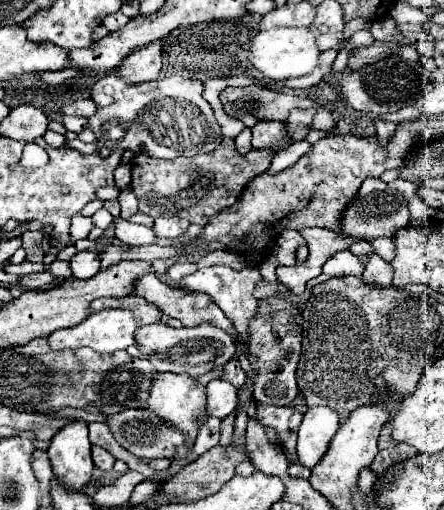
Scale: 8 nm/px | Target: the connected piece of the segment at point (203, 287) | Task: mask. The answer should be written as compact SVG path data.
M209 266L209 268L203 268L203 270L197 270L195 274L183 278L177 286L183 288L191 288L191 290L199 290L199 292L205 292L213 298L215 304L219 304L219 308L225 312L225 316L235 324L237 332L239 332L239 342L241 342L241 356L240 360L247 359L249 349L249 335L247 334L247 324L249 320L255 316L255 306L259 304L259 300L255 300L251 296L251 292L255 290L255 282L261 280L261 274L257 268L245 268L241 272L237 270L231 270L227 266Z

